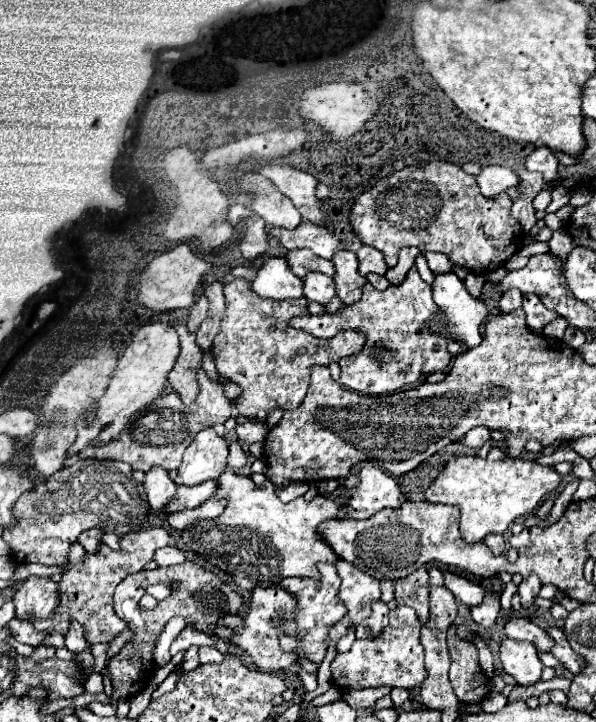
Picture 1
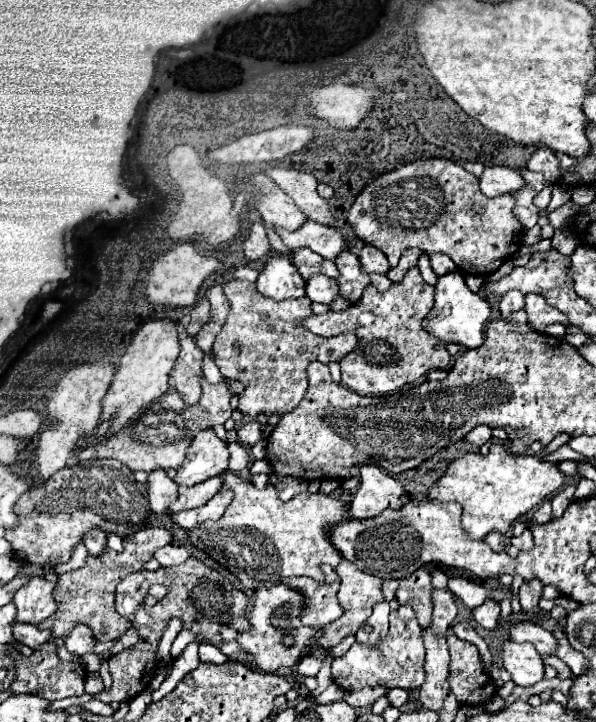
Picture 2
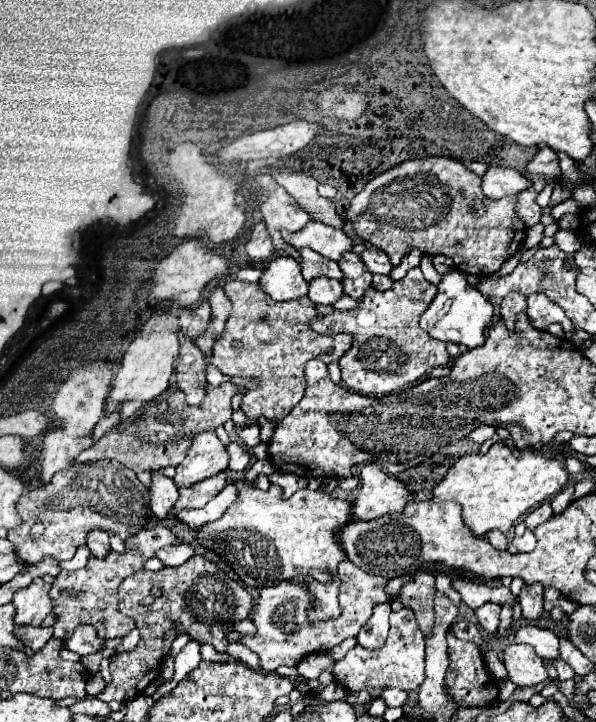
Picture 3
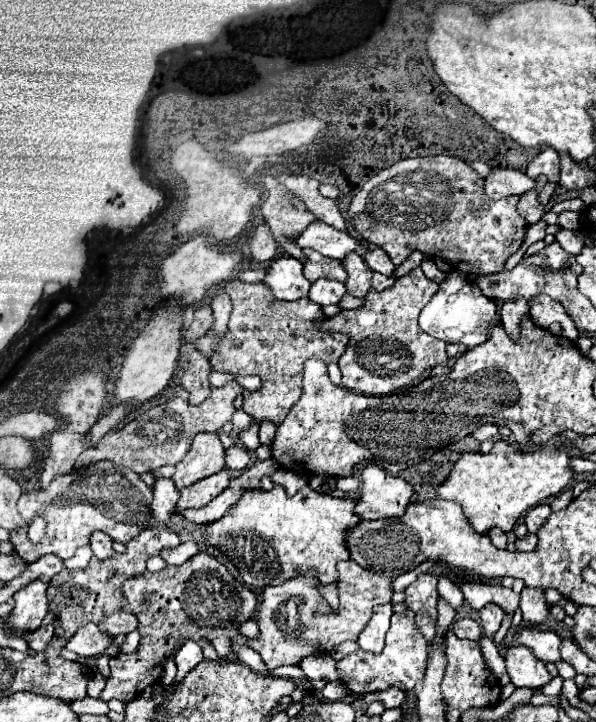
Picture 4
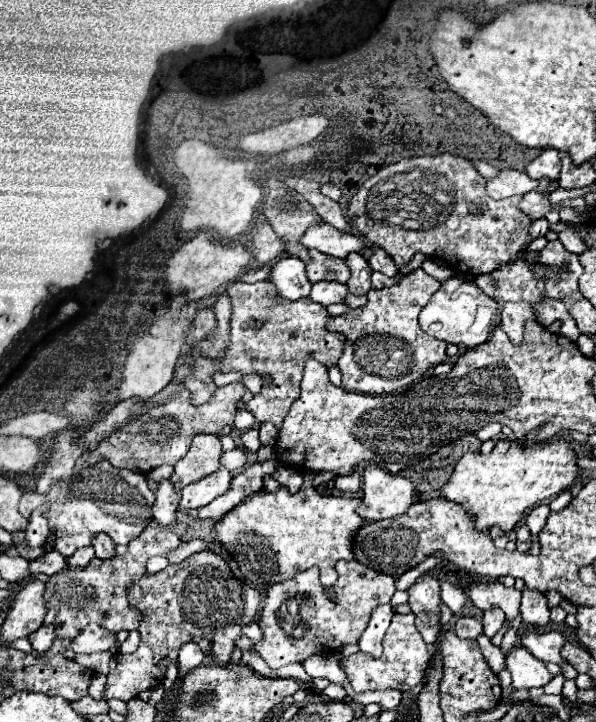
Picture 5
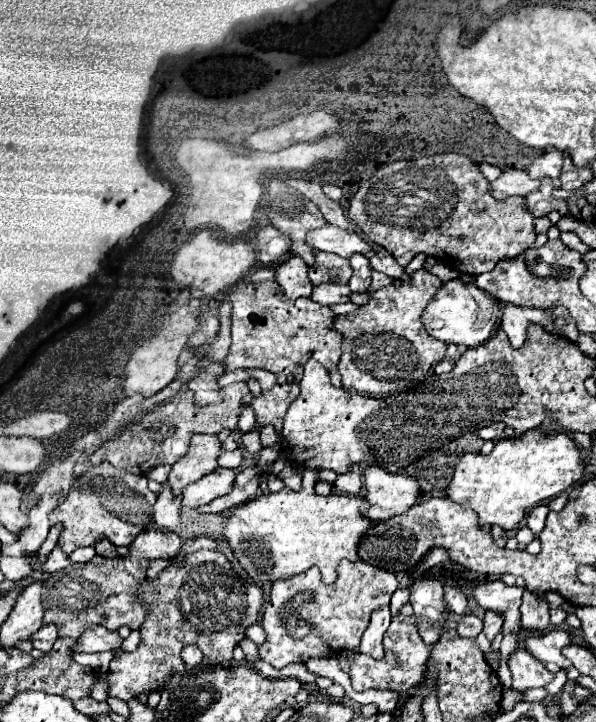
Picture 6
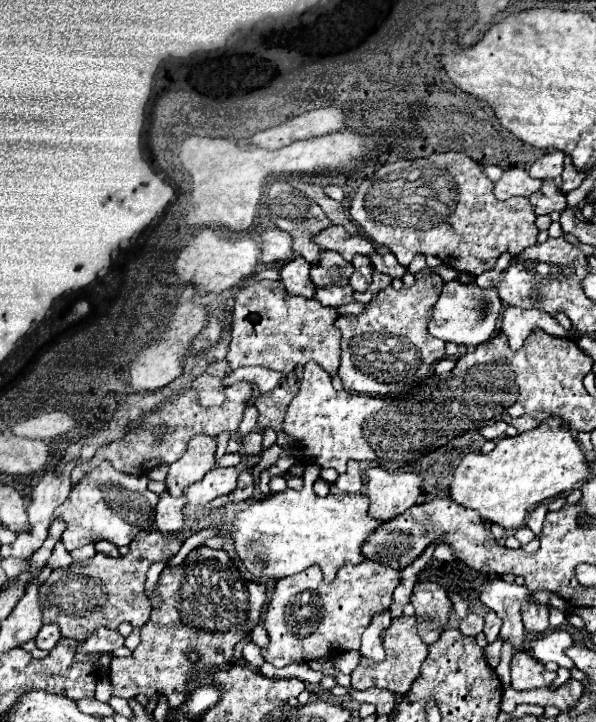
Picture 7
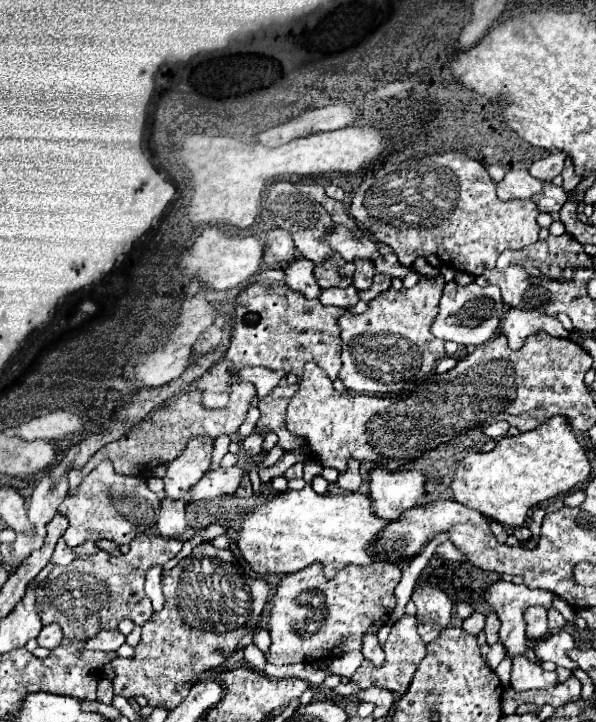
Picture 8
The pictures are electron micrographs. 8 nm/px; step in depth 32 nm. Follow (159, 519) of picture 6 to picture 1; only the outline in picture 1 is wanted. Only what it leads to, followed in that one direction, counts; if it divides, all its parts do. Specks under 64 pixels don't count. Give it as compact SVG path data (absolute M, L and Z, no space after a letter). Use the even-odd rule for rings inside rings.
M152 468L144 478L144 488L146 488L148 504L152 506L152 510L162 512L166 504L174 498L178 486L170 480L164 468Z

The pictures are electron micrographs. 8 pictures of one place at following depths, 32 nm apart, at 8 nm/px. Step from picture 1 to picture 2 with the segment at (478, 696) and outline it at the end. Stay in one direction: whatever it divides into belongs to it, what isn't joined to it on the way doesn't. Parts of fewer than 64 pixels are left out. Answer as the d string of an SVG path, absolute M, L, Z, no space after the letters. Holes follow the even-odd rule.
M448 632L450 674L448 684L462 706L486 704L496 694L496 684L484 670L478 648Z

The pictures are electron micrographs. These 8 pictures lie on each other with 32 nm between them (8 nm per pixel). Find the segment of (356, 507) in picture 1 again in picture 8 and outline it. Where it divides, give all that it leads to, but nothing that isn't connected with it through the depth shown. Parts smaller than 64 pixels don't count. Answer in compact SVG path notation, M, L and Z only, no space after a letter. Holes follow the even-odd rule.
M370 470L370 498L378 516L398 520L426 496L426 478L416 470Z

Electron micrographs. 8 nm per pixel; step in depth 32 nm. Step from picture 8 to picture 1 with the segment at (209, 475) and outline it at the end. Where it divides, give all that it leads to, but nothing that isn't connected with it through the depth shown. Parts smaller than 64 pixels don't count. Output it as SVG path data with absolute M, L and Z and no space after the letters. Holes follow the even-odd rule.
M208 480L208 482L202 482L198 486L178 486L178 492L170 500L166 512L180 512L186 508L198 508L206 500L210 500L216 494L216 490L218 490L216 480Z

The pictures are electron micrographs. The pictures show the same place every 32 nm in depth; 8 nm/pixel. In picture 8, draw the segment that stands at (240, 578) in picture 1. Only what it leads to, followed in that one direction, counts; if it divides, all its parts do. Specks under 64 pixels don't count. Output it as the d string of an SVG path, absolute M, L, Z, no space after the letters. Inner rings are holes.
M317 460L307 461L303 471L306 488L288 490L244 516L236 542L242 558L258 576L292 574L314 562L324 564L324 574L336 576L336 572L350 564L368 566L372 562L388 562L386 556L368 552L368 548L374 546L378 534L390 524L390 520L374 514L372 498L368 494L316 494L311 482L321 475L322 470L323 466Z

